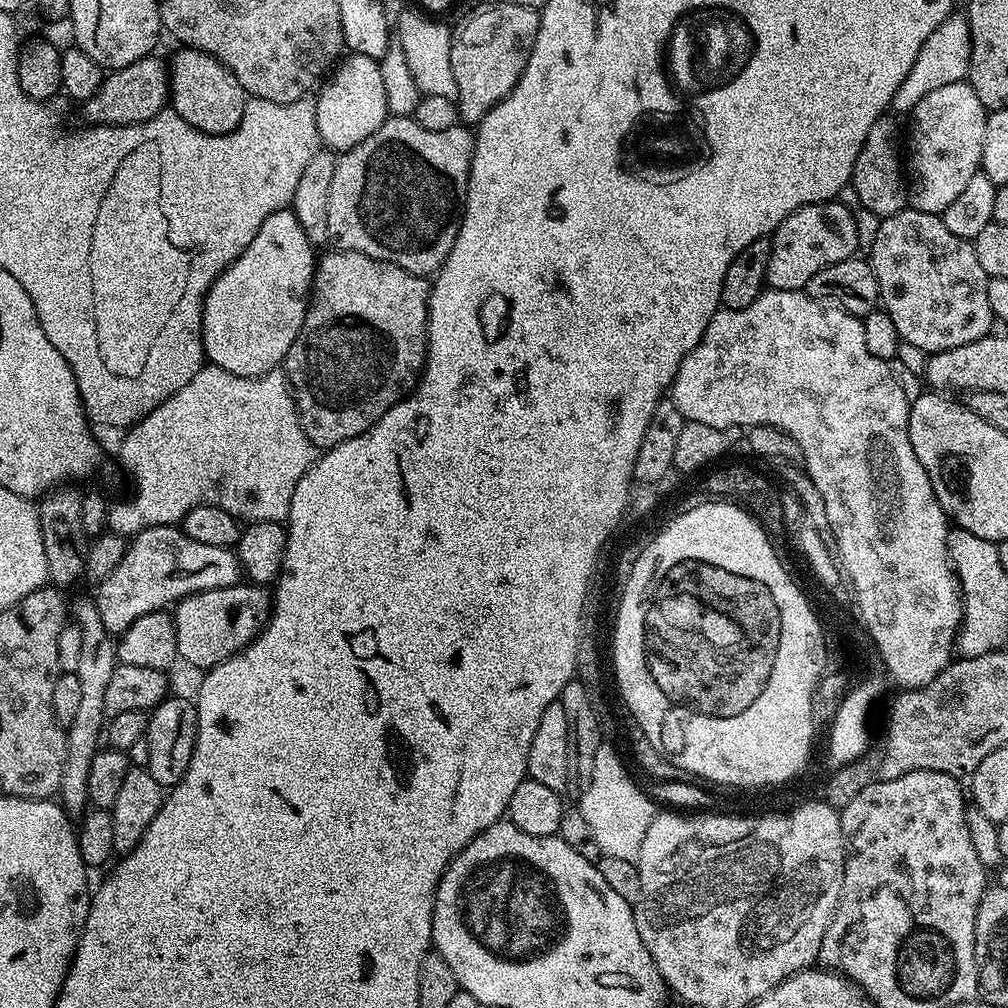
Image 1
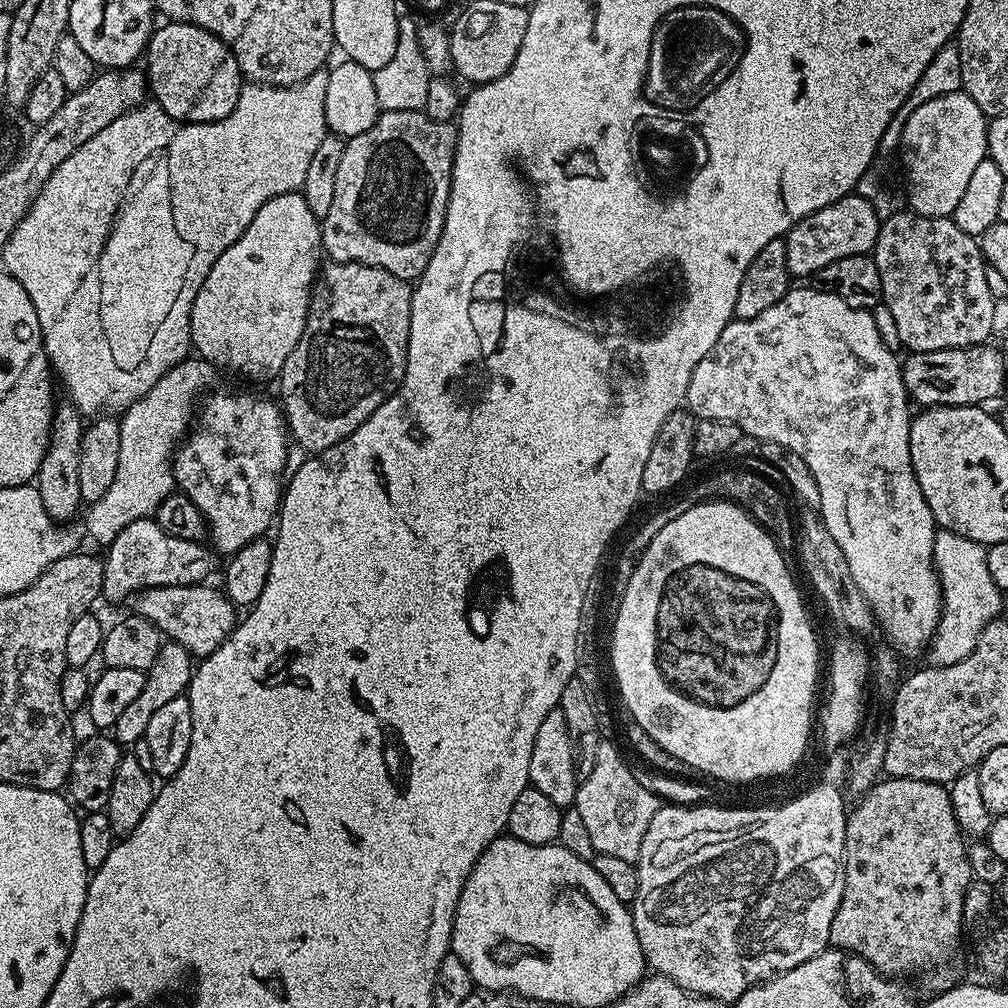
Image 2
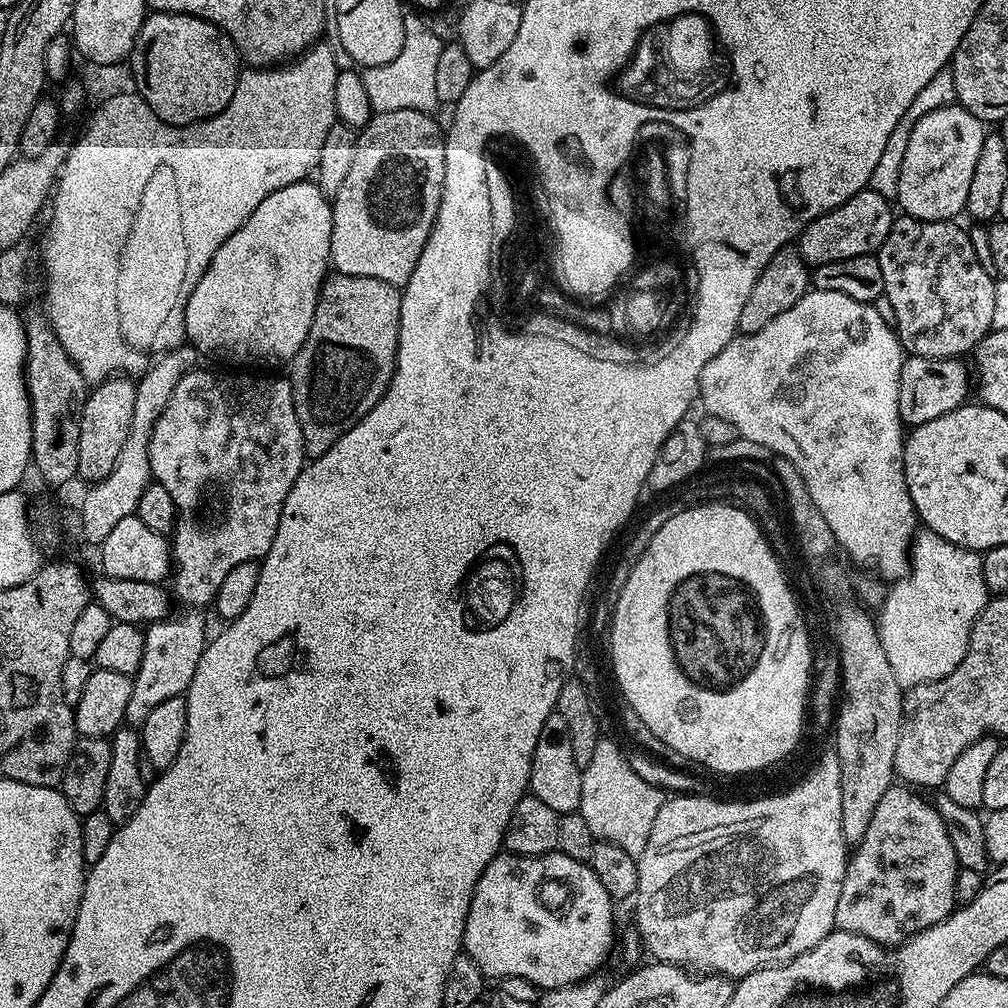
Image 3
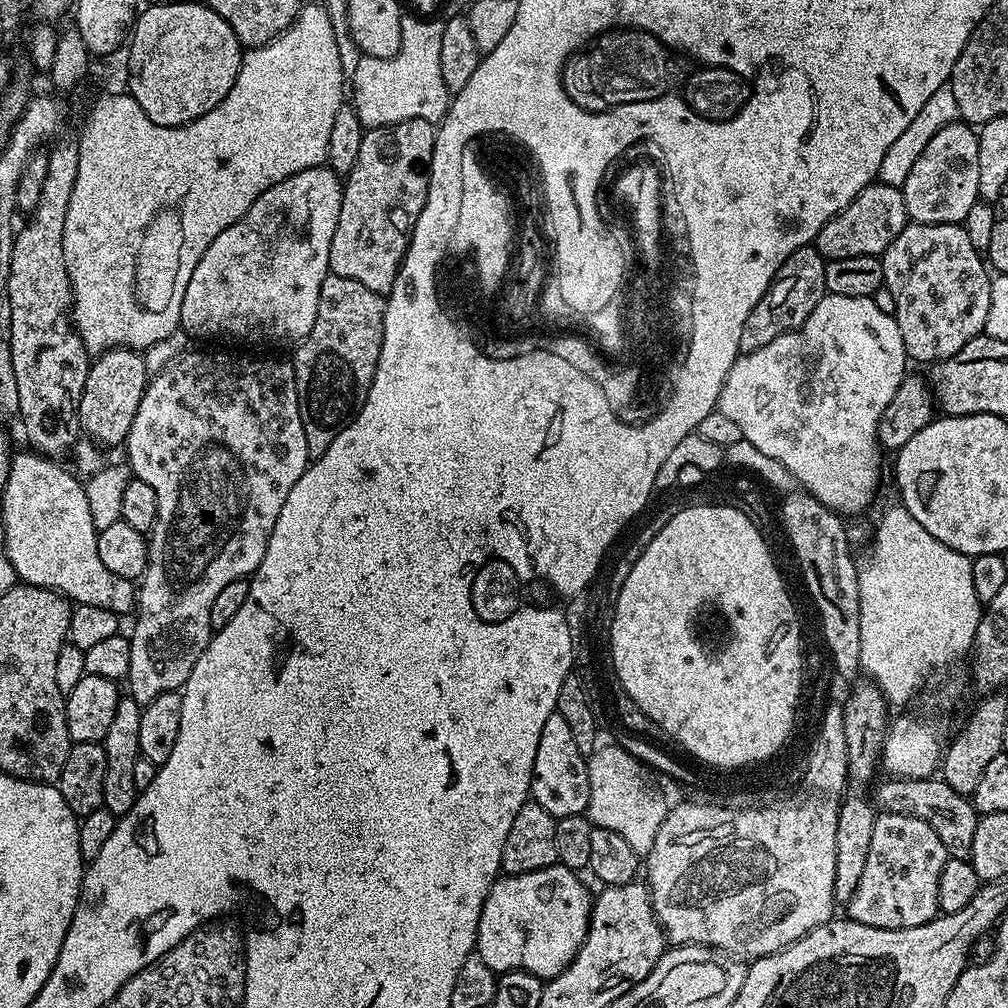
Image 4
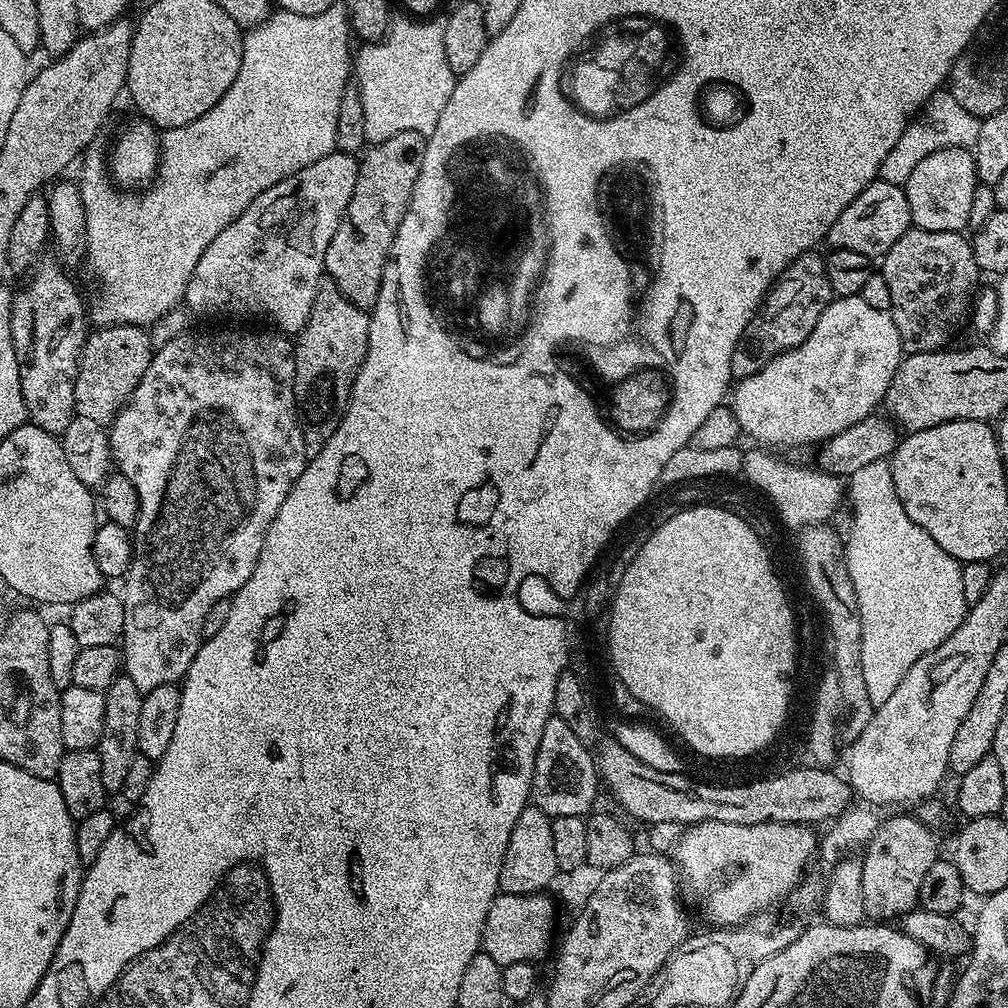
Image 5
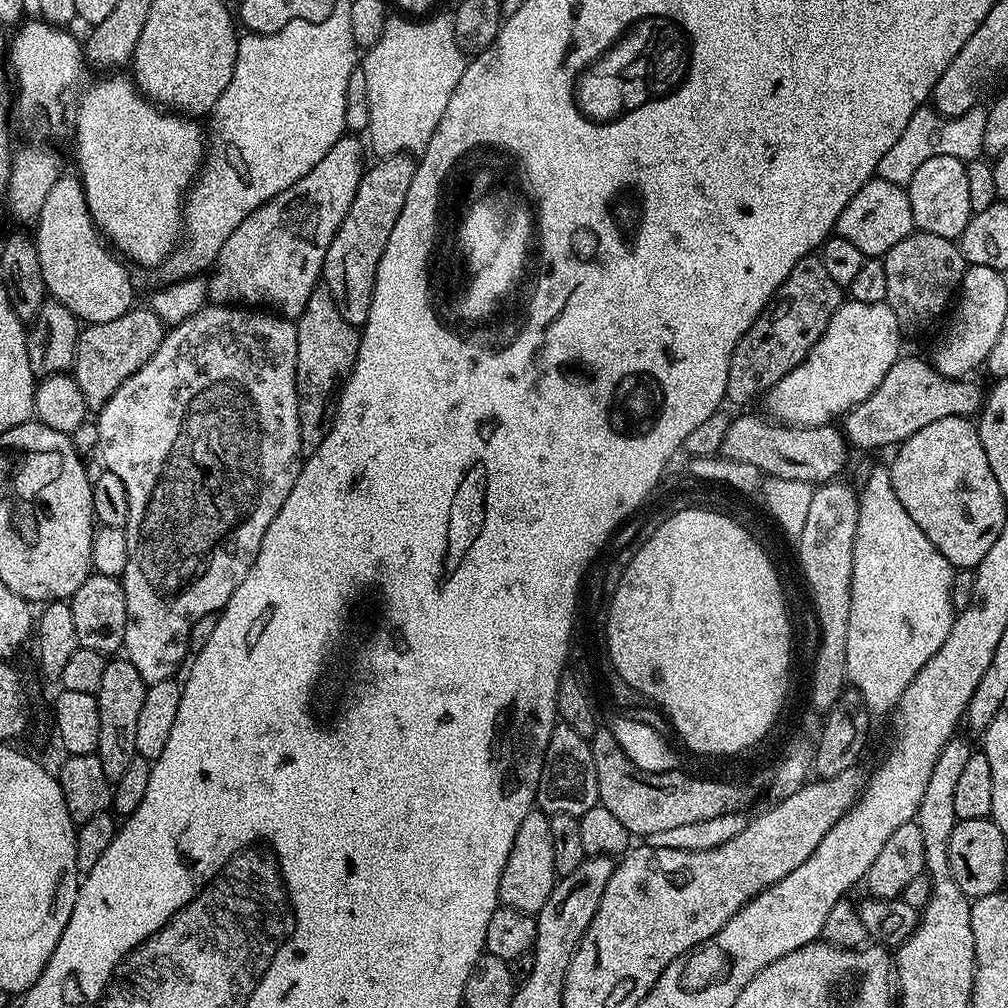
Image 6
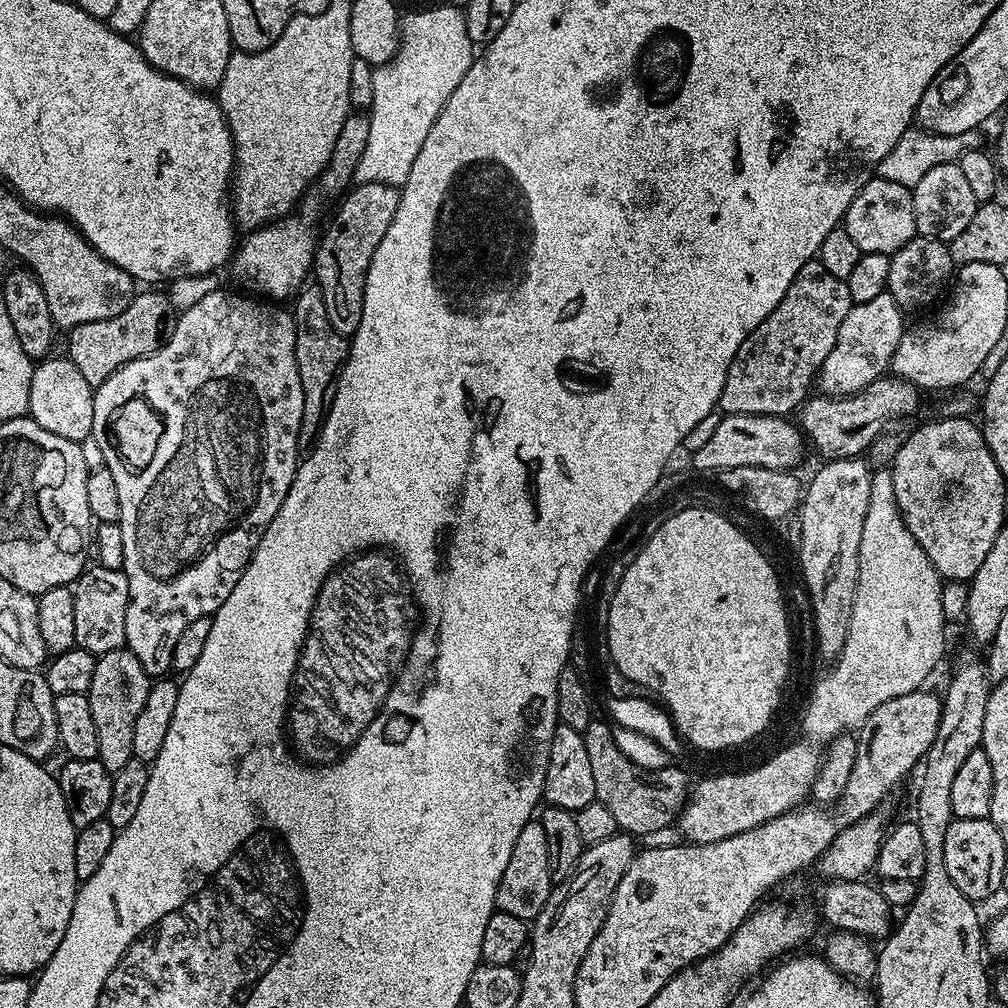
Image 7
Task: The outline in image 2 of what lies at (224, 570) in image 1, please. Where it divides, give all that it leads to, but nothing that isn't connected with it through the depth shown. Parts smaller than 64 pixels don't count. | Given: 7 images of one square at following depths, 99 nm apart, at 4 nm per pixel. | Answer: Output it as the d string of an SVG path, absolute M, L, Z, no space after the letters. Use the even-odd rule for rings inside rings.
M152 518L130 522L130 526L126 526L126 530L119 532L114 542L107 545L108 556L103 557L103 595L112 600L127 601L144 588L205 583L216 568L217 557L211 547L204 546L194 540L166 534L166 530L162 530L162 526L158 526Z

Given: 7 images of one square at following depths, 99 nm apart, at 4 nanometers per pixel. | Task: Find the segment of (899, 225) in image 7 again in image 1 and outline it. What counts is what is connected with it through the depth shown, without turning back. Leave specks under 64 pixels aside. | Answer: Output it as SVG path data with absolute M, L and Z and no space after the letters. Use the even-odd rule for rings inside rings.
M841 202L804 204L778 225L770 239L770 262L766 266L766 284L769 289L799 292L807 289L810 278L834 262L851 260L857 255L860 228L852 212Z

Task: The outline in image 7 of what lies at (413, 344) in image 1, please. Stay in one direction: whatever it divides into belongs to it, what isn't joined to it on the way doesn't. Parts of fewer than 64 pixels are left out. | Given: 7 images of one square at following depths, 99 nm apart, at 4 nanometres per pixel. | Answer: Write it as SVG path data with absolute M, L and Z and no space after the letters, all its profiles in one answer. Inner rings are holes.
M312 282L301 288L294 297L295 304L296 308L291 309L291 314L296 321L296 361L304 391L298 446L299 455L306 457L314 450L322 426L330 414L330 406L336 393L334 385L340 369L344 367L344 361L348 358L349 341L342 334L338 334L334 326L330 326L330 318L326 318L326 298L319 284Z

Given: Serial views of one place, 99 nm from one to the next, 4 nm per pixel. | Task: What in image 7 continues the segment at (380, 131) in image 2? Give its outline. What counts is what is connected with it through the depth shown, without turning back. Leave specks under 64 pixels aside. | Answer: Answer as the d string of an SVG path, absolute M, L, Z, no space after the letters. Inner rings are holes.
M382 182L357 183L344 198L328 233L325 236L323 233L316 245L314 280L326 298L326 318L330 318L330 326L334 326L338 334L351 338L358 330L358 322L362 322L370 258L374 258L378 242L386 238L390 222L394 222L394 210L398 210L400 201L400 188Z

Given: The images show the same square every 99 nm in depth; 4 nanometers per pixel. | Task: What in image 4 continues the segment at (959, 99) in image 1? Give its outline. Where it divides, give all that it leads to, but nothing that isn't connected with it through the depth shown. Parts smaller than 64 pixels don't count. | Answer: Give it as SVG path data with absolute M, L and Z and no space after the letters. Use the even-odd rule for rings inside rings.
M967 122L942 126L926 150L918 154L918 162L910 166L902 189L909 221L917 224L963 225L970 206L980 200L978 194L978 138L977 129Z

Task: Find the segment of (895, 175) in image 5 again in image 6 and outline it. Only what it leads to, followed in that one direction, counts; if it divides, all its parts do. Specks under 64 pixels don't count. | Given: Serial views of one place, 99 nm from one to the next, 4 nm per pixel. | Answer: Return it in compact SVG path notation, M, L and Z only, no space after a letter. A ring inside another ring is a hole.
M922 106L906 122L906 130L902 130L902 138L882 154L882 162L878 162L876 176L886 182L894 182L901 186L906 186L910 178L914 178L918 166L926 162L929 158L939 156L949 156L958 158L965 162L978 160L984 156L982 137L986 131L986 111L983 107L971 108L966 114L961 116L944 116L931 106Z

